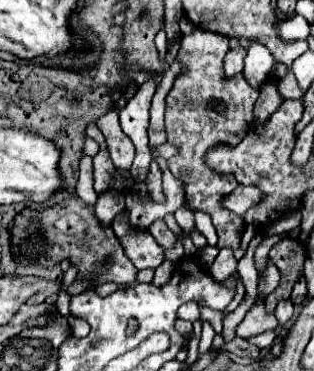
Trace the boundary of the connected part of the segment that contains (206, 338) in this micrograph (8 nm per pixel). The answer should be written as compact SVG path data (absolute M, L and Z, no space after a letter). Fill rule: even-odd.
M205 322L205 324L203 324L203 332L201 332L201 344L199 344L199 354L207 352L207 350L211 348L213 336L215 336L215 332L213 332L211 324L207 324L207 322Z

